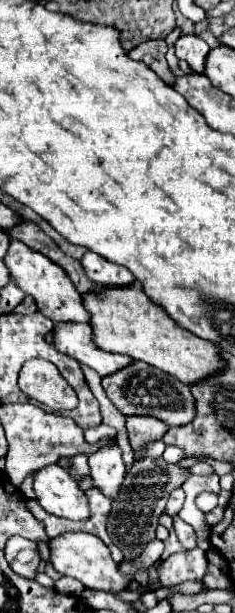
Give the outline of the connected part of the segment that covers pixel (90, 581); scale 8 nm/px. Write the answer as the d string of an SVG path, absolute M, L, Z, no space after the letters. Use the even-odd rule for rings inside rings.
M65 533L61 539L51 539L51 561L53 567L61 575L69 575L79 579L85 587L95 589L95 591L107 591L107 593L119 593L127 591L133 575L123 575L119 571L119 563L115 563L109 555L109 549L105 543L101 543L95 535L89 533Z

